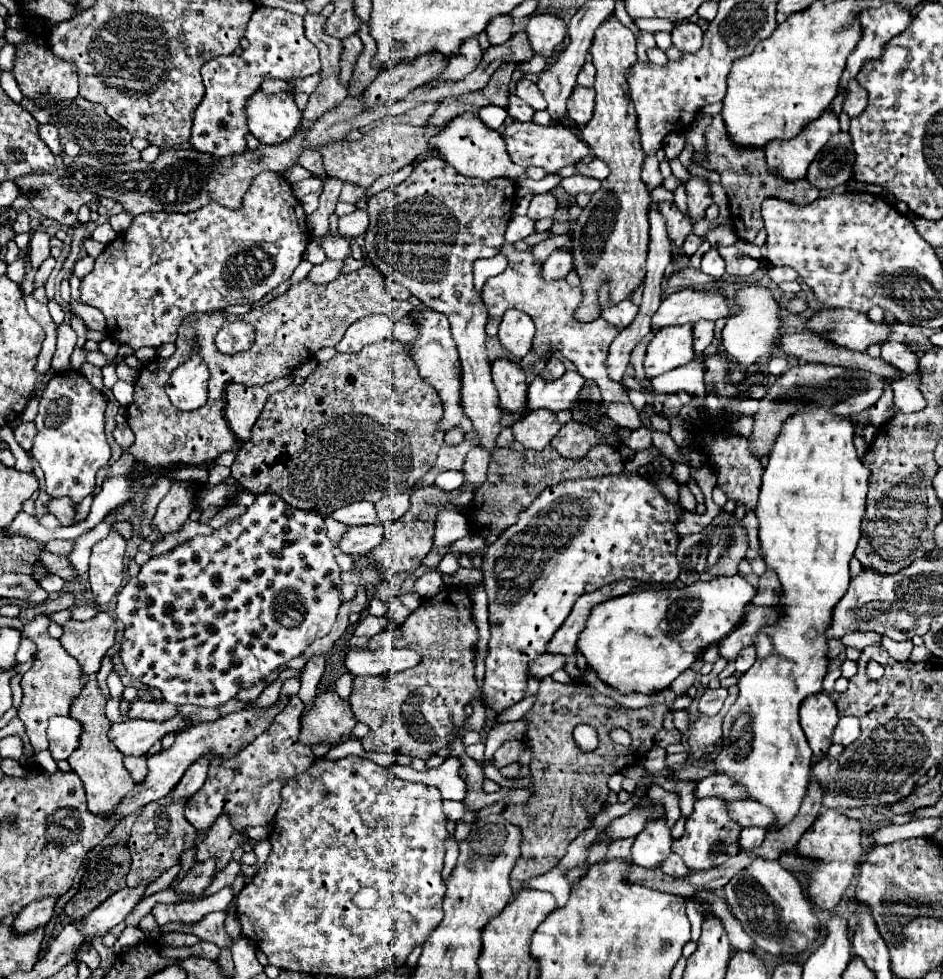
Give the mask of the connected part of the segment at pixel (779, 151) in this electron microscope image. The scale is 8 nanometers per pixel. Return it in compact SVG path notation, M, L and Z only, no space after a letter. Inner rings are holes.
M828 109L820 119L808 123L808 127L804 127L804 131L796 135L796 139L768 143L766 147L768 171L786 181L804 179L808 165L812 163L820 147L824 147L824 143L828 143L828 139L838 131L840 131L838 117L832 115L832 111Z

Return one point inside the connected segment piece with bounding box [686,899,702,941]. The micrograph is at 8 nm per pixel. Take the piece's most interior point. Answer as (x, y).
(690, 907)

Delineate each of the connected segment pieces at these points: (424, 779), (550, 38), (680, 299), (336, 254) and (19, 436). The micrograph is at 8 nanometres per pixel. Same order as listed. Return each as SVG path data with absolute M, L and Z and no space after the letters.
M450 757L438 769L428 769L424 773L414 771L412 767L402 767L402 765L394 765L392 771L396 775L400 775L400 779L436 787L440 791L440 795L442 795L444 801L446 799L462 801L466 797L466 783L458 777L458 769L460 767L462 767L460 757Z
M534 15L530 17L526 31L534 53L552 61L556 57L556 47L564 39L566 27L564 27L564 21L554 15Z
M684 289L678 293L668 295L658 311L652 317L652 327L666 327L666 325L694 325L700 319L718 321L720 317L732 317L728 307L728 297L718 289L696 291Z
M324 235L320 237L320 247L324 249L328 259L344 259L346 255L350 255L350 245L344 237L332 237L332 235Z
M18 423L16 429L14 429L14 437L16 437L18 445L24 451L30 451L32 449L32 441L36 437L36 425L34 423Z

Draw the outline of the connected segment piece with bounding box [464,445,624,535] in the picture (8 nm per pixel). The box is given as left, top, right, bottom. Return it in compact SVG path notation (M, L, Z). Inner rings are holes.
M546 445L542 451L526 449L522 453L500 449L496 451L496 459L490 461L488 475L484 485L474 495L474 503L470 509L464 509L464 513L472 519L484 519L484 521L496 521L496 525L474 525L472 531L492 531L492 535L504 533L508 527L512 527L518 521L518 515L526 511L532 501L548 487L566 479L578 479L578 477L602 477L602 475L618 475L624 471L624 461L614 447L598 445L596 459L566 459L562 457L552 445Z

